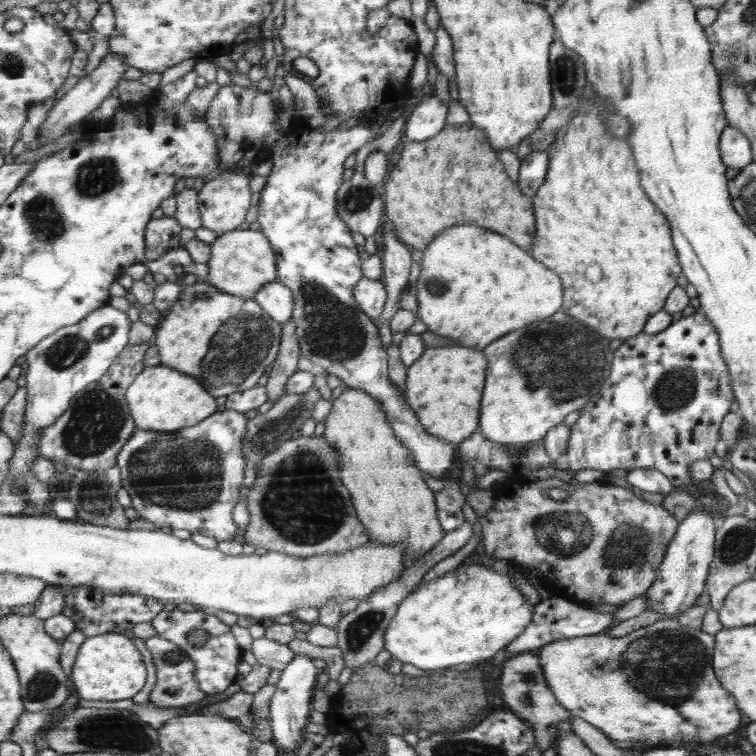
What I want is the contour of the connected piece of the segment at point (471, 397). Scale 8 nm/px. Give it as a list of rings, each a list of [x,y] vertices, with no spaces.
[[[427,346],[424,354],[407,368],[406,396],[410,408],[422,416],[428,432],[455,445],[465,442],[478,426],[478,408],[484,396],[486,356],[466,346]]]

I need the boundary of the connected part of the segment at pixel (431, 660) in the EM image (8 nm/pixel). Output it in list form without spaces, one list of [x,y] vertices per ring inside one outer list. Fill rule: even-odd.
[[[461,563],[442,577],[420,584],[396,609],[384,633],[384,649],[394,658],[422,670],[438,670],[458,664],[488,660],[518,638],[533,620],[532,606],[522,598],[508,575],[496,574],[490,566],[480,563]]]

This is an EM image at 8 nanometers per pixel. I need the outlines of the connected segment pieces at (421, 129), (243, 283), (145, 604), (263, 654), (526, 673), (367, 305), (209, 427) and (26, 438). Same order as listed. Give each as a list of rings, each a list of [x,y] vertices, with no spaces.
[[[432,95],[418,100],[412,107],[404,127],[406,141],[423,141],[436,136],[446,126],[448,106]]]
[[[236,229],[222,234],[222,237],[213,243],[213,256],[206,264],[209,274],[205,281],[218,291],[250,299],[266,287],[266,284],[277,280],[276,260],[276,252],[264,233],[251,229]]]
[[[89,585],[66,587],[68,603],[64,614],[77,622],[77,629],[84,629],[89,637],[113,632],[124,633],[126,630],[134,630],[141,622],[153,620],[164,610],[165,602],[146,596],[132,593],[110,593],[102,587]]]
[[[261,637],[252,642],[252,654],[258,663],[269,666],[278,674],[292,661],[296,654],[288,648],[287,644]]]
[[[520,652],[520,654],[504,660],[501,674],[498,687],[500,697],[505,701],[505,706],[509,711],[534,724],[536,732],[538,732],[538,749],[543,754],[550,748],[553,735],[556,732],[556,728],[551,728],[551,725],[562,721],[569,722],[569,718],[573,717],[572,714],[558,704],[548,689],[536,652]]]
[[[362,279],[354,288],[353,296],[361,307],[374,322],[380,319],[382,311],[388,300],[389,292],[379,280]]]
[[[224,410],[190,428],[174,432],[156,432],[139,429],[119,456],[123,487],[133,498],[133,507],[144,520],[156,522],[158,529],[169,527],[189,530],[192,534],[213,536],[219,541],[233,540],[238,528],[232,520],[240,486],[244,480],[246,430],[249,420],[244,413]]]
[[[108,304],[90,314],[81,323],[61,328],[26,356],[29,366],[26,423],[22,441],[17,444],[14,460],[10,463],[8,482],[18,496],[24,496],[26,504],[30,506],[27,514],[31,514],[33,510],[40,510],[38,504],[26,496],[26,478],[34,473],[34,466],[42,457],[42,434],[66,414],[78,393],[106,376],[106,372],[114,366],[118,356],[129,347],[133,326],[134,322],[130,321],[128,311],[123,312]]]

